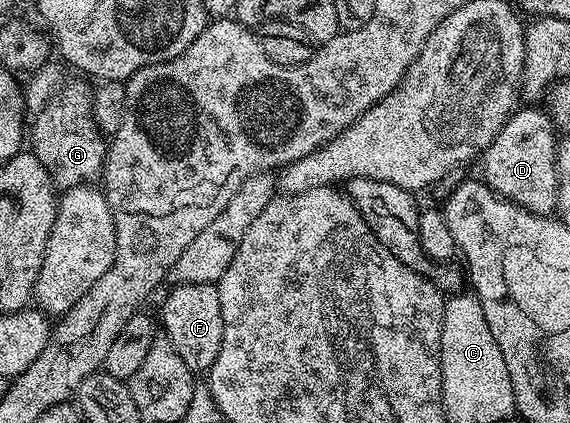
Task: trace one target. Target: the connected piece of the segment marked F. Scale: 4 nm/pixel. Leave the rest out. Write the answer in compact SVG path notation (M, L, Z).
M178 285L169 290L168 298L164 301L163 332L174 343L178 355L182 355L182 363L186 363L193 374L203 374L212 368L222 347L224 324L218 288L216 285Z

